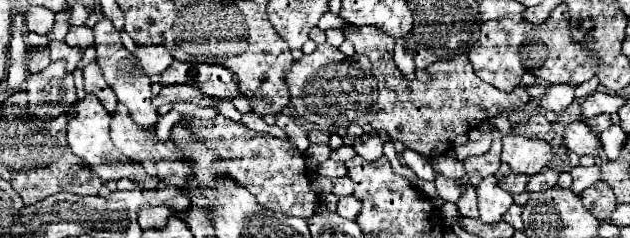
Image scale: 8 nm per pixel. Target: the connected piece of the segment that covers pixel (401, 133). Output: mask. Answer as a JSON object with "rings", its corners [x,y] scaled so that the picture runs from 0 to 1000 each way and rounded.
{"rings":[[[567,113],[544,139],[548,164],[560,181],[563,223],[586,239],[592,315],[608,324],[602,366],[598,483],[592,492],[589,534],[611,542],[624,592],[637,592],[646,626],[656,626],[665,651],[706,651],[716,626],[719,584],[725,567],[744,559],[751,534],[763,525],[763,508],[773,508],[798,466],[833,458],[843,424],[830,366],[821,366],[811,391],[798,391],[763,340],[751,307],[741,231],[725,231],[722,248],[694,256],[684,282],[678,282],[678,307],[687,324],[684,349],[668,349],[662,332],[649,340],[624,265],[624,155],[617,155],[598,113]]]}

